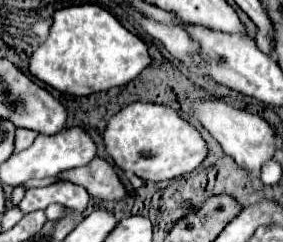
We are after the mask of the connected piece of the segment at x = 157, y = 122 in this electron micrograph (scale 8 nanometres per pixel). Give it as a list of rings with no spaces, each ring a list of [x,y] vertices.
[[[142,101],[124,107],[108,121],[104,143],[120,169],[132,171],[144,181],[168,181],[190,173],[198,169],[208,155],[208,147],[200,131],[182,119],[176,109]]]

